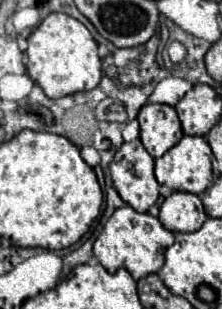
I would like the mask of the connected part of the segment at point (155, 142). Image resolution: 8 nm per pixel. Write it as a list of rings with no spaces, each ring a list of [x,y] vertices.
[[[145,104],[137,120],[141,126],[139,138],[153,158],[161,158],[183,138],[177,112],[167,104]]]

